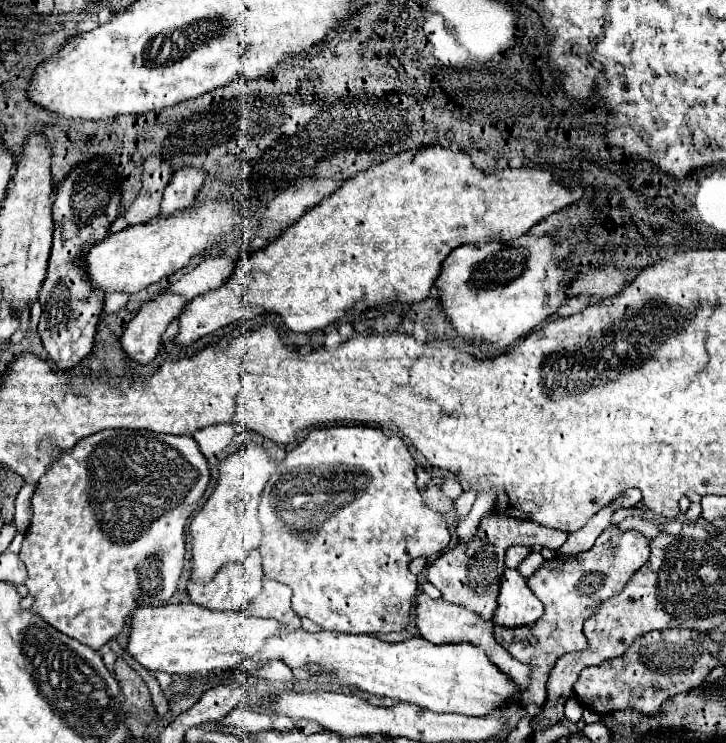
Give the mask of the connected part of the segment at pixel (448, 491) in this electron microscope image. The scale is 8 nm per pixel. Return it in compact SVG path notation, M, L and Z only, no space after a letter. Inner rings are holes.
M451 476L449 480L445 480L445 484L441 486L441 492L447 496L447 498L451 498L451 500L457 500L459 496L461 496L461 486L459 486L459 482L457 482L457 478L455 476Z

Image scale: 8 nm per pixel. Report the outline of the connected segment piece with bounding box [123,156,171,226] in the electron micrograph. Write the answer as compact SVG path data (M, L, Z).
M159 156L147 158L143 166L143 188L133 206L129 206L129 210L123 214L127 226L147 224L151 218L159 214L163 190L169 180L171 180L171 168L161 158Z

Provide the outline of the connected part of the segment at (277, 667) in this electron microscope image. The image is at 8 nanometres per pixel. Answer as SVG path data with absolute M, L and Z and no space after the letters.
M265 662L263 666L259 666L259 670L253 672L255 676L263 678L263 680L273 680L273 682L283 682L283 680L293 680L291 668L285 662Z

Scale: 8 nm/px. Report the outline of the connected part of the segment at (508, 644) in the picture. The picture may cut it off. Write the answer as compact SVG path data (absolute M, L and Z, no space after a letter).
M627 530L613 538L605 532L589 552L581 556L545 560L543 566L527 578L527 586L545 606L543 616L529 626L511 630L495 626L495 638L511 652L513 658L531 666L531 684L527 686L527 692L523 692L523 706L531 718L545 702L545 684L557 658L573 650L585 650L587 638L583 634L583 622L595 612L599 602L623 590L635 570L645 564L645 558L649 558L649 538L641 532Z

